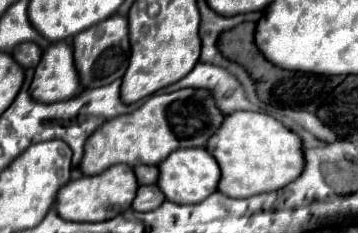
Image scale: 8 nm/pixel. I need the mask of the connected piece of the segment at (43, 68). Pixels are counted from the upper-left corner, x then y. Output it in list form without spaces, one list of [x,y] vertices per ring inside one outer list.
[[[64,41],[52,43],[34,71],[30,95],[42,103],[72,99],[82,93],[82,85],[74,67],[72,47]]]

